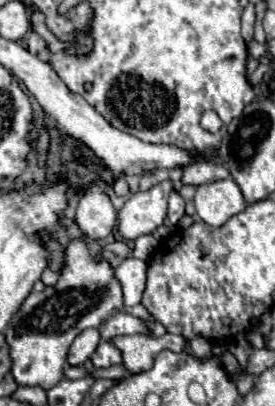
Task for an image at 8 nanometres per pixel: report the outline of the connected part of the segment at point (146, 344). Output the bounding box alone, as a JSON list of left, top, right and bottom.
[112,333,186,375]

